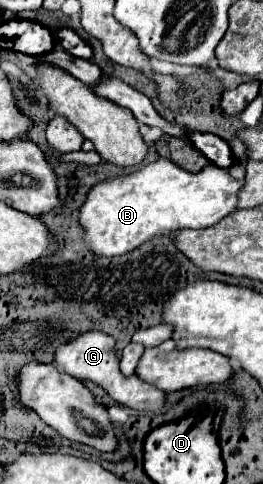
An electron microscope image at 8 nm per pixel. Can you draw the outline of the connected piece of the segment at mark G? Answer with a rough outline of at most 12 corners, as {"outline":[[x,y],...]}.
{"outline":[[84,332],[54,362],[114,402],[156,414],[166,394],[122,376],[114,338]]}

